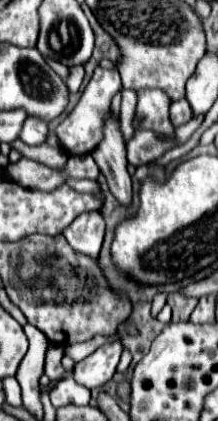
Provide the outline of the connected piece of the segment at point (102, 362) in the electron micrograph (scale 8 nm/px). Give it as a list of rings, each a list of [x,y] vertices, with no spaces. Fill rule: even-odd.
[[[108,342],[108,344],[100,346],[94,354],[76,362],[76,366],[72,370],[74,380],[90,390],[102,388],[114,376],[120,354],[122,354],[120,342]]]

